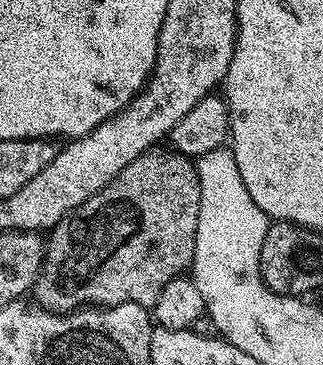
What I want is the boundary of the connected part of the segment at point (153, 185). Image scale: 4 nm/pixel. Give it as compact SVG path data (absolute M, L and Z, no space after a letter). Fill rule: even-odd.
M172 150L144 152L103 190L64 216L48 233L45 261L32 295L49 312L76 312L78 308L114 308L120 304L151 306L163 286L190 271L195 254L195 234L199 222L199 178L190 157Z

